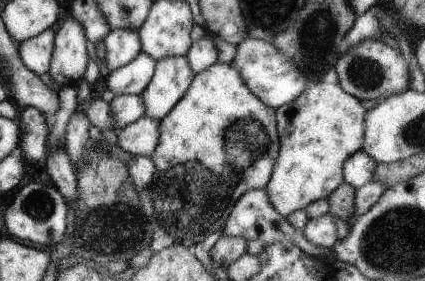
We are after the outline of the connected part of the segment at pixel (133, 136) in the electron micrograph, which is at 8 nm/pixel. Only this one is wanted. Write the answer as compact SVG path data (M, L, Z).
M144 115L141 119L125 129L116 131L118 146L121 150L131 153L133 156L153 156L153 151L159 143L159 125L161 122L155 117Z

